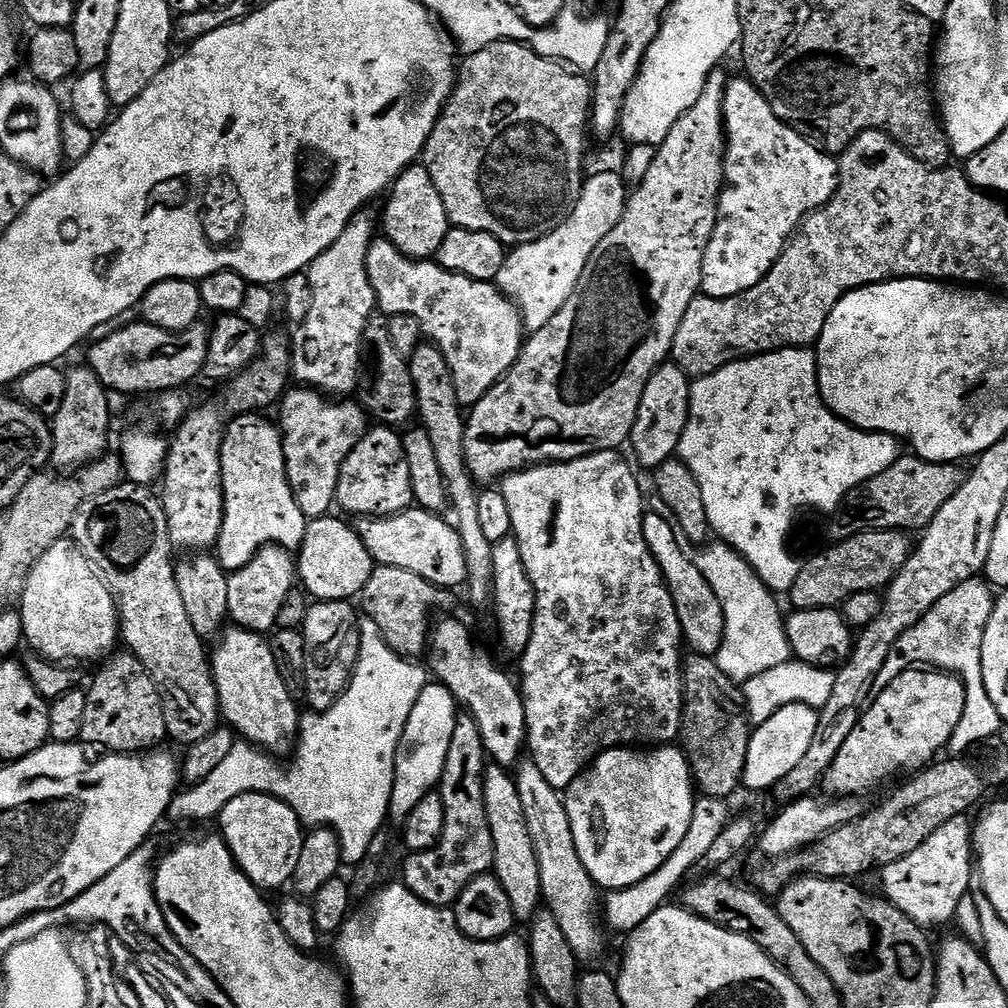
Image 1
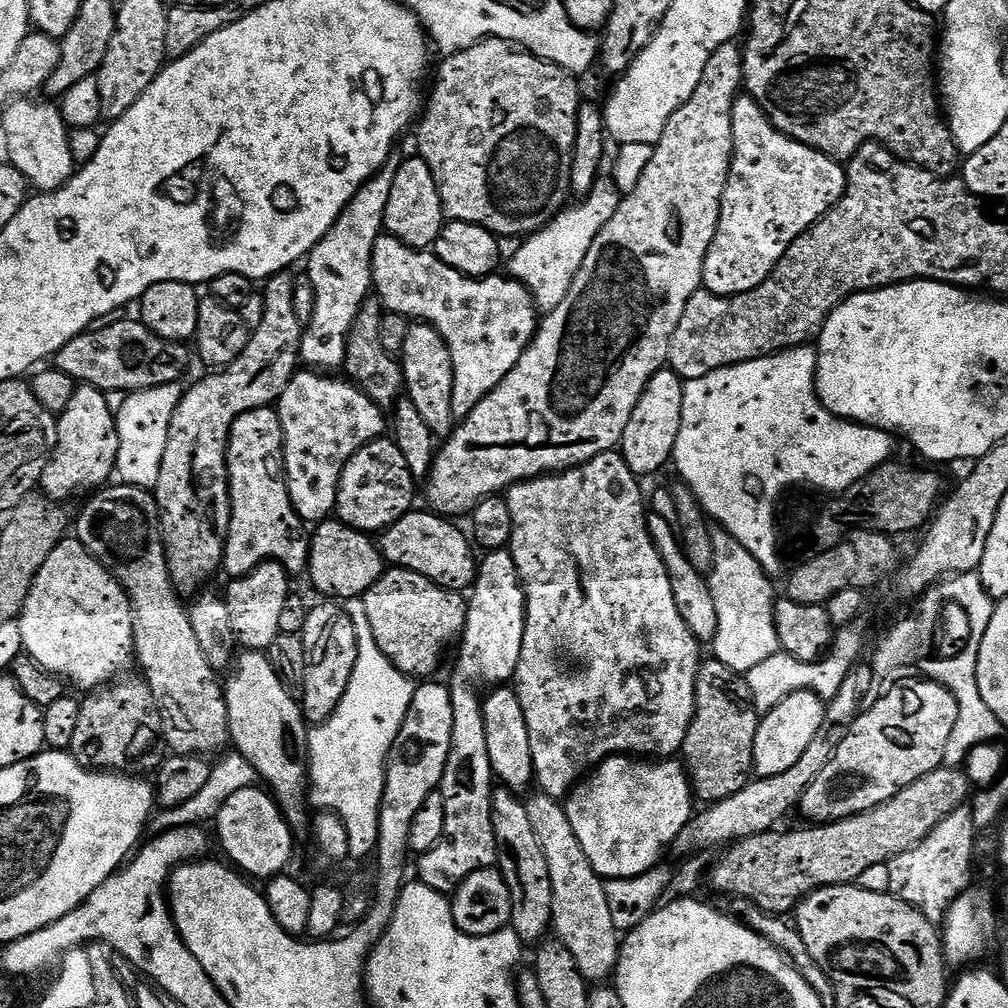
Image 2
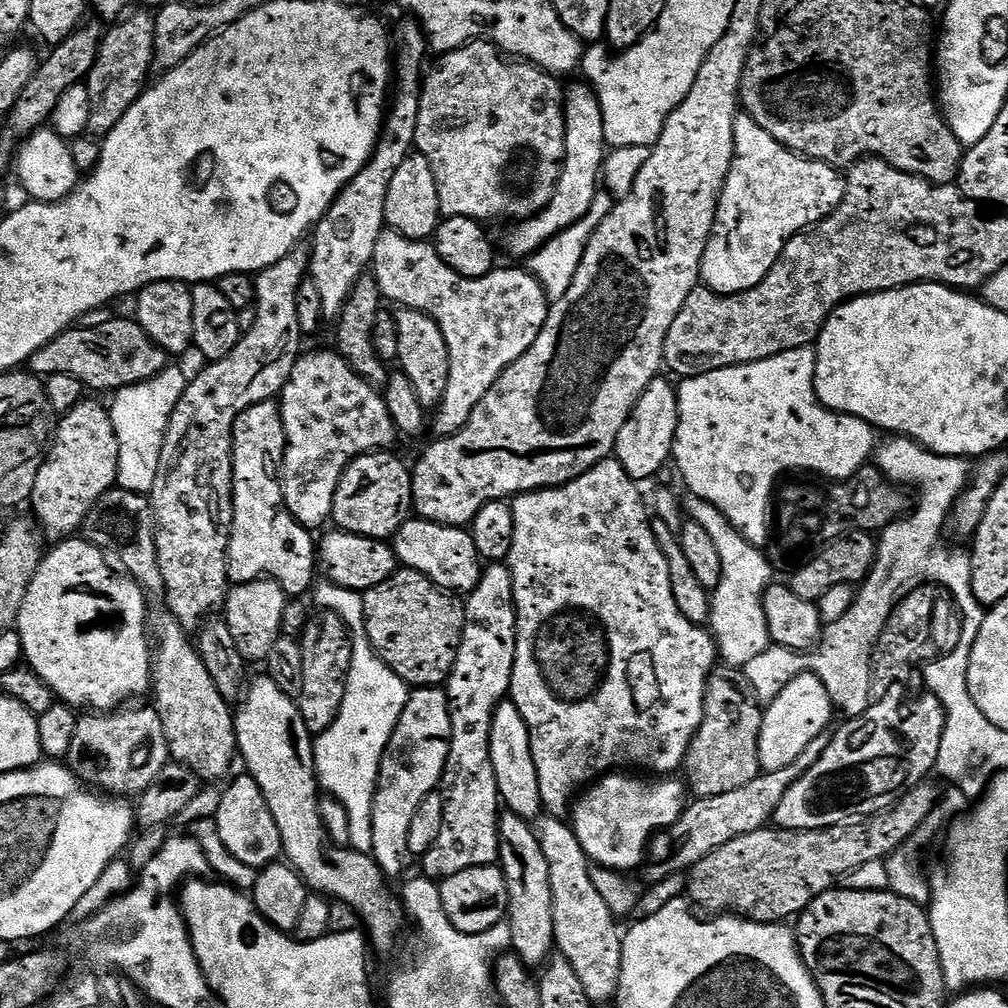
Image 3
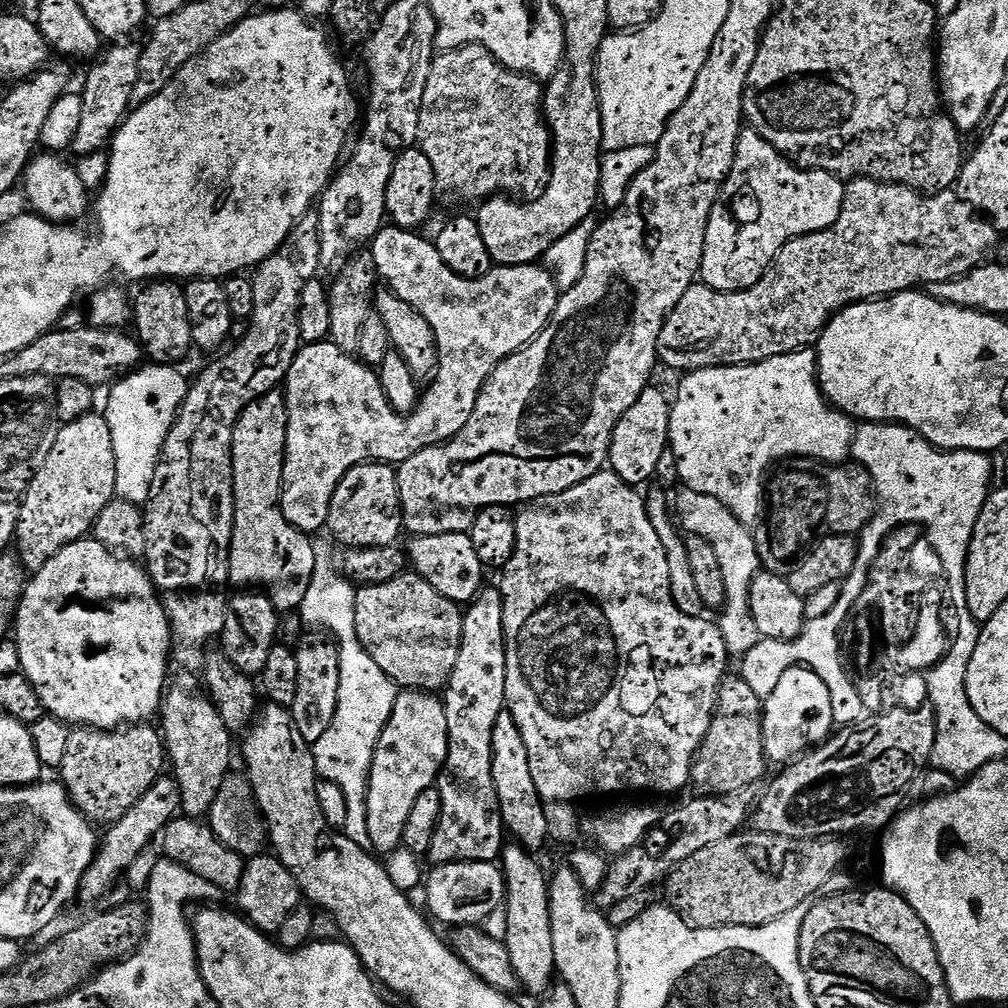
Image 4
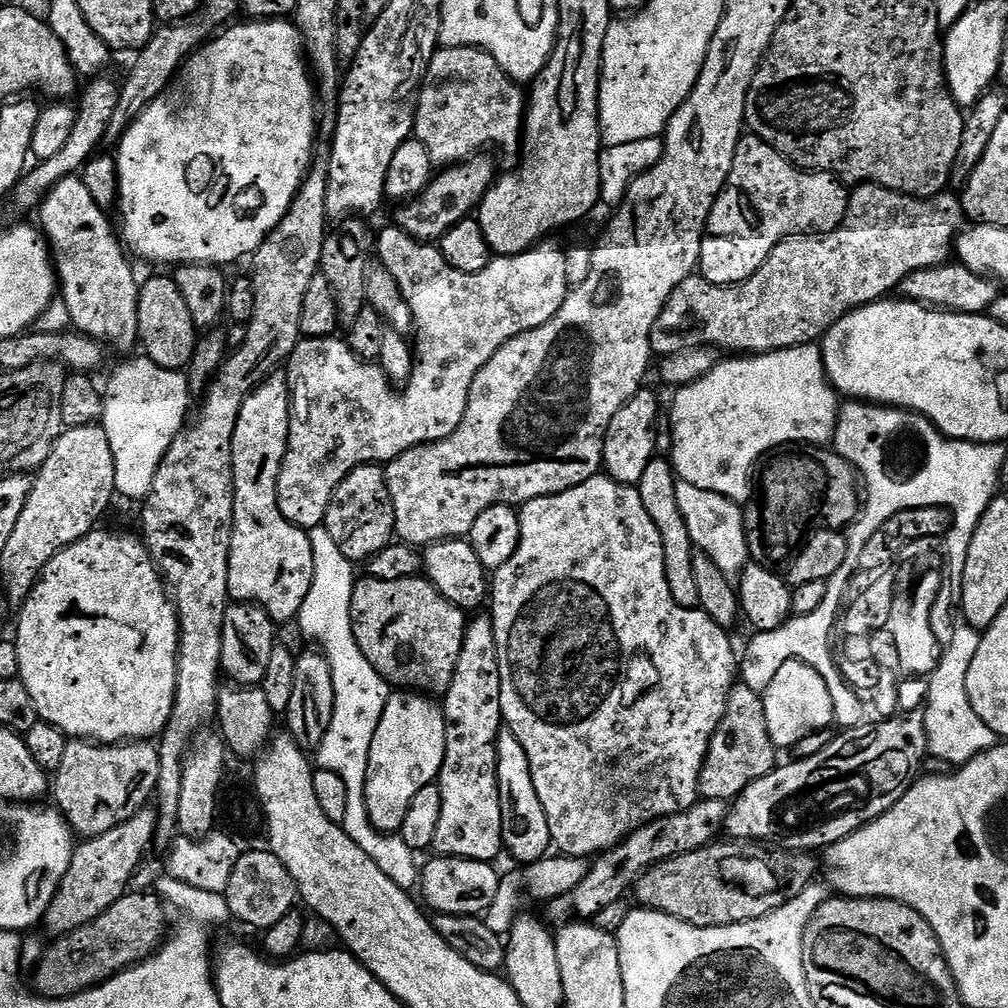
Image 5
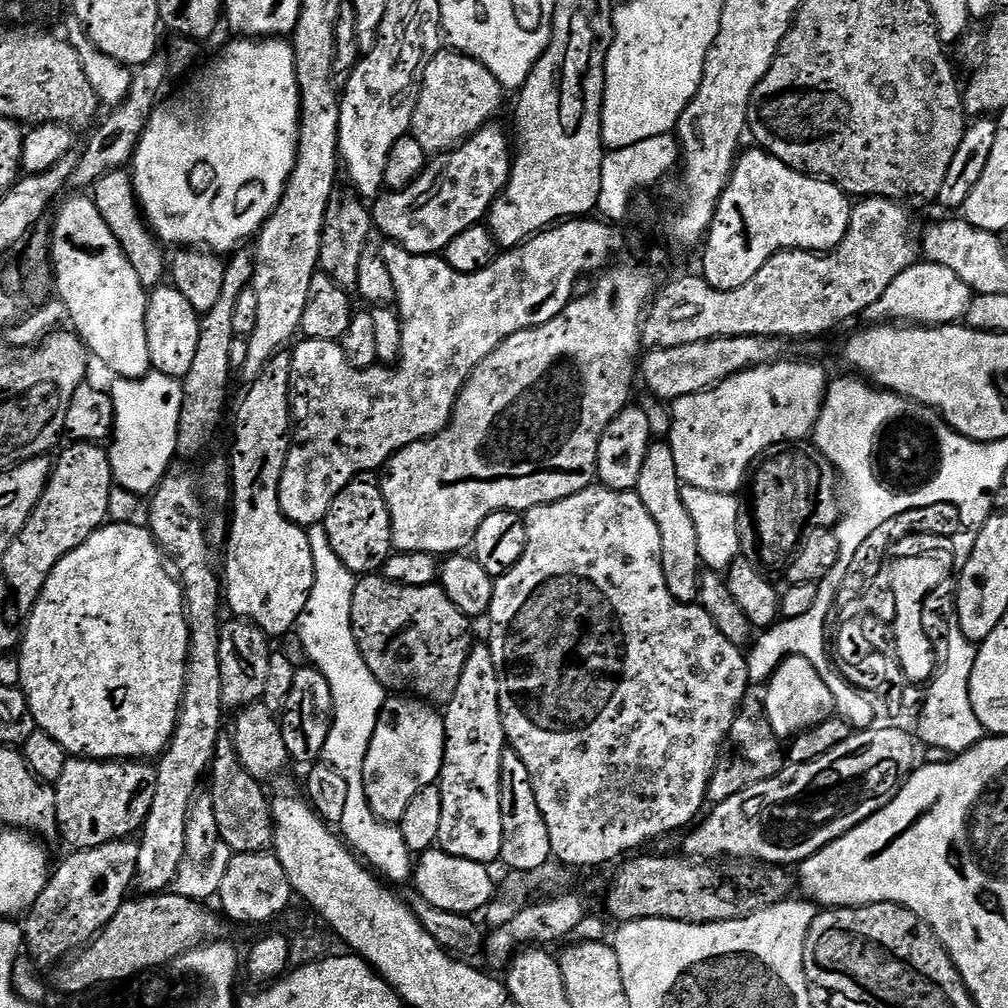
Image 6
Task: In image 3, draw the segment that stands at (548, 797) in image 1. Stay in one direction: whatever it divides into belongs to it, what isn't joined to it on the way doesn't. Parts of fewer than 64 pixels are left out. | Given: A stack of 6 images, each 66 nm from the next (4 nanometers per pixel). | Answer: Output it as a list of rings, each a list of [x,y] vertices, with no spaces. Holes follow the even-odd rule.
[[[545,815],[538,824],[538,835],[542,854],[546,854],[546,862],[550,862],[550,890],[554,894],[554,934],[559,955],[569,959],[574,966],[574,974],[582,981],[586,994],[593,1005],[600,1006],[608,999],[615,997],[620,990],[620,967],[622,966],[622,928],[619,928],[617,917],[612,915],[607,905],[595,889],[591,881],[591,867],[588,855],[582,850],[582,842],[578,842],[576,832],[567,819]]]

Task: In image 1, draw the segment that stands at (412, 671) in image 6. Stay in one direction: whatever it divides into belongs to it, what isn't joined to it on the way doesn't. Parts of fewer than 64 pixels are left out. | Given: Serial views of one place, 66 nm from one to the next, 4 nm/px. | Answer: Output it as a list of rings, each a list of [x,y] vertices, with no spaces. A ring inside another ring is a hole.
[[[373,567],[370,582],[366,582],[362,593],[363,615],[378,622],[382,638],[396,653],[405,658],[420,658],[427,653],[430,629],[433,627],[432,611],[444,608],[452,600],[453,593],[410,574],[410,570]]]

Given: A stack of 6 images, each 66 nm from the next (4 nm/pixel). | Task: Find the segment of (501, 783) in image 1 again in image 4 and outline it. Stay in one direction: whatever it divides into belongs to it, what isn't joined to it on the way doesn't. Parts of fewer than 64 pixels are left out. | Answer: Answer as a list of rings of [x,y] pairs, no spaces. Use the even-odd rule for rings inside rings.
[[[505,843],[502,853],[502,871],[504,874],[504,890],[506,893],[506,936],[503,940],[506,950],[510,950],[510,960],[514,962],[515,973],[520,979],[521,989],[530,995],[540,998],[553,987],[558,973],[554,962],[554,934],[552,933],[552,907],[548,901],[549,877],[544,868],[535,860],[533,853],[521,844]]]

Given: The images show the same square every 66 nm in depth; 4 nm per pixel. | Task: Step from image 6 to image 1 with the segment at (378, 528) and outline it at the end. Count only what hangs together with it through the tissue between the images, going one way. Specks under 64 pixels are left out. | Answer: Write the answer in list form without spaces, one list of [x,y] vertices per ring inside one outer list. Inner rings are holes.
[[[372,426],[361,438],[358,446],[346,458],[340,471],[336,487],[336,504],[341,513],[352,518],[371,518],[374,516],[397,516],[407,508],[413,507],[412,487],[410,486],[410,466],[406,466],[406,454],[401,433],[392,426]]]

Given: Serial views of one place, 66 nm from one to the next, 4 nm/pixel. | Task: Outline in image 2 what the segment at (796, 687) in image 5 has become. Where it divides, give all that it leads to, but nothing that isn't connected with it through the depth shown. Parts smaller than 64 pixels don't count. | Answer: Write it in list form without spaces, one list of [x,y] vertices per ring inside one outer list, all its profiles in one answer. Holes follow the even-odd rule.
[[[812,691],[790,694],[781,704],[762,716],[754,738],[754,772],[757,777],[782,774],[806,754],[806,746],[814,742],[814,734],[824,721],[825,701]]]

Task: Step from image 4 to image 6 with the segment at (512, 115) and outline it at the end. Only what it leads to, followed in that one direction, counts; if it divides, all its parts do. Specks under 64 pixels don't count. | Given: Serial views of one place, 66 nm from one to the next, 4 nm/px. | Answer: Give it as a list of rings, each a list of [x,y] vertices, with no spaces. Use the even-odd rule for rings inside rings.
[[[459,50],[447,51],[437,51],[429,59],[428,63],[424,65],[423,73],[418,81],[420,93],[414,106],[410,134],[428,154],[447,152],[456,145],[464,143],[469,136],[473,136],[495,117],[492,115],[499,110],[500,103],[506,96],[505,89],[501,88],[498,78],[494,78],[494,74],[490,74],[490,70],[486,70],[486,66],[482,66],[482,62],[478,62],[472,56],[465,56]]]

